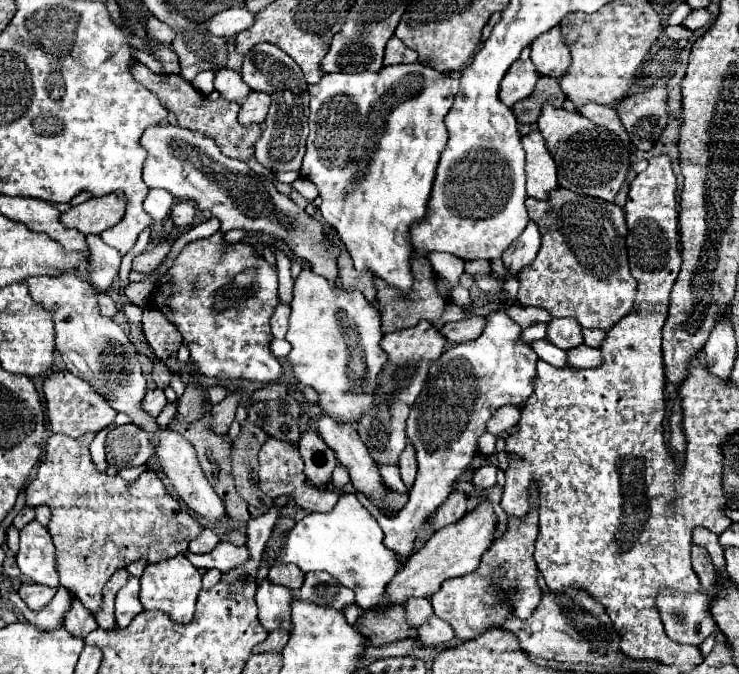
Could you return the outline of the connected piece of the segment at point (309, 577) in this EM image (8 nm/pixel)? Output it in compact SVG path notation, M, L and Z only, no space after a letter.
M310 572L304 578L302 588L298 590L298 598L310 600L320 606L344 610L348 604L354 604L354 592L342 586L334 576L326 572Z

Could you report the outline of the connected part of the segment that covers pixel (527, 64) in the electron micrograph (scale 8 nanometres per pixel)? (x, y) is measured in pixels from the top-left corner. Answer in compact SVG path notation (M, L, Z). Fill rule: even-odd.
M530 48L522 50L522 56L508 68L504 80L500 82L500 100L512 108L518 100L524 100L532 94L538 80L536 66L530 60Z

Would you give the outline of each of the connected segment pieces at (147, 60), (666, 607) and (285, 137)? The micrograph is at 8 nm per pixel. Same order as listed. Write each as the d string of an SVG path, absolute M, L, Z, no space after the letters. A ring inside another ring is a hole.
M138 49L133 50L133 54L137 58L138 61L143 63L146 67L148 67L152 72L160 74L162 73L161 63L153 57L148 52L140 51Z
M662 588L656 596L656 610L670 640L700 646L716 628L710 616L712 598L704 592L678 592Z
M260 42L244 56L242 80L252 88L252 91L266 92L272 98L270 112L264 120L262 136L254 144L256 160L274 174L288 172L288 170L298 172L306 152L306 138L308 138L306 116L308 116L308 102L310 102L310 96L306 92L308 84L304 80L302 70L278 46Z

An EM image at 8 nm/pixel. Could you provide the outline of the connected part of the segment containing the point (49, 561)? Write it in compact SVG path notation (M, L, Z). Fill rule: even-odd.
M30 522L20 530L19 544L15 558L22 574L38 584L60 586L50 534L38 522Z

